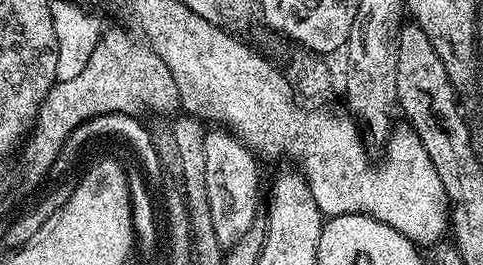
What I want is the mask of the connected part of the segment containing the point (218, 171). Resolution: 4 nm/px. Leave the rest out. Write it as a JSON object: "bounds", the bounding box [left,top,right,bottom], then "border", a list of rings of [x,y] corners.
{"bounds":[204,129,259,246],"border":[[[228,129],[206,131],[204,150],[207,153],[207,196],[216,237],[223,246],[238,242],[256,223],[259,204],[258,159],[237,136]]]}

